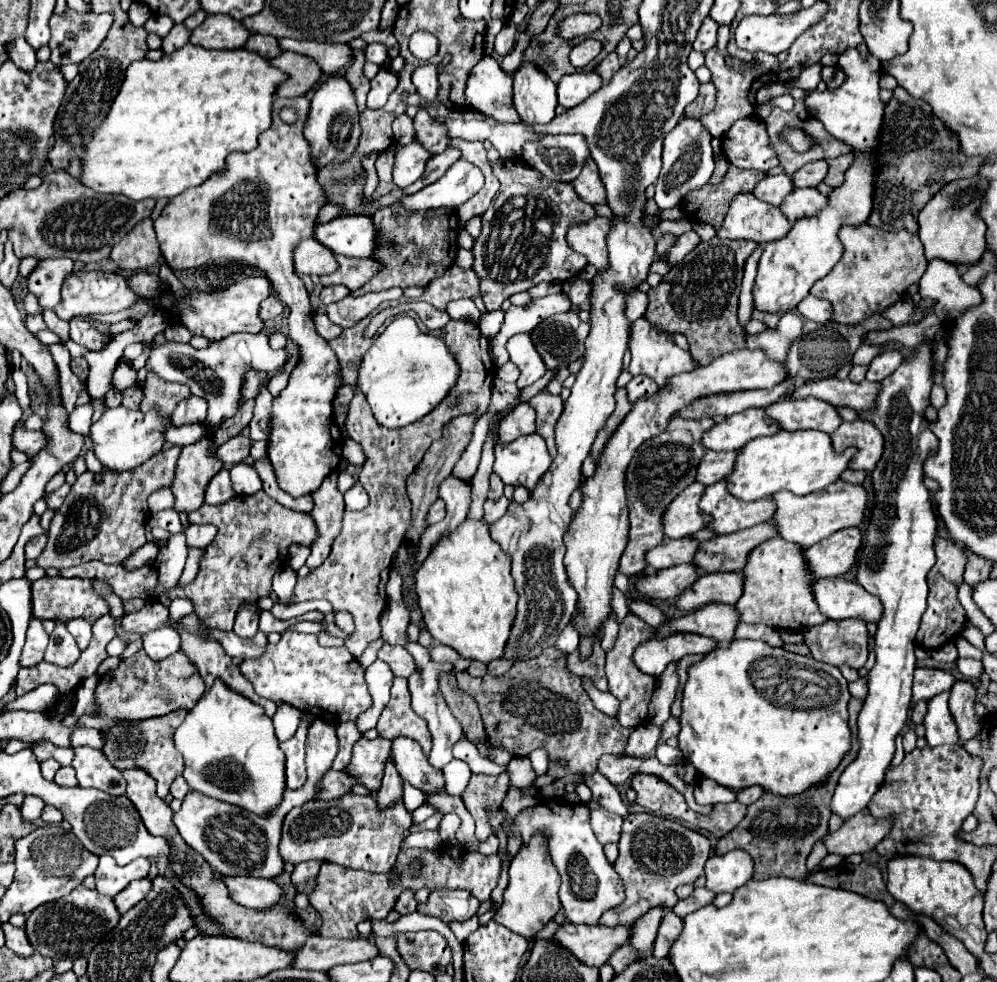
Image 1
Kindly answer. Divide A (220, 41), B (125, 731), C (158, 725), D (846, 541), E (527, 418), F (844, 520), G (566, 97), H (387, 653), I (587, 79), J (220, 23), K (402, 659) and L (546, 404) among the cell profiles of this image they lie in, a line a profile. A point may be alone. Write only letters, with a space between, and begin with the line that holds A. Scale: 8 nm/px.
A J
B C
D
E
F
G I
H K
L

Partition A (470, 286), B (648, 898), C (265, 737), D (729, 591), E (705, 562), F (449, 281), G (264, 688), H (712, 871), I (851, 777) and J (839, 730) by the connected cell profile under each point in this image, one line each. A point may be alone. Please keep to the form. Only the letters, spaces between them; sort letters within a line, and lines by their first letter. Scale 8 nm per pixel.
A F
B
C
D
E
G
H
I
J

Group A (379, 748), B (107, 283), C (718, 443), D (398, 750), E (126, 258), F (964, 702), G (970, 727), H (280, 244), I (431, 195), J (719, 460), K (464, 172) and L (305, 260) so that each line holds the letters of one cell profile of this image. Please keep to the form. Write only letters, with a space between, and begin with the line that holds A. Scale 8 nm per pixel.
A
B
C
D
E
F G
H
I K
J
L

